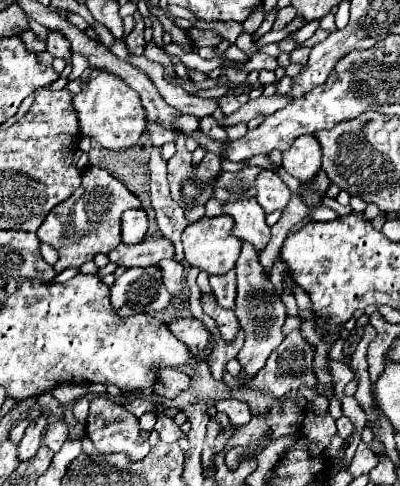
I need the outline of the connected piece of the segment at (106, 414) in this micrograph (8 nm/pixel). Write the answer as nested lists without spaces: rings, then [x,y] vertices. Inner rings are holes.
[[[94,397],[90,401],[90,415],[86,423],[86,435],[92,439],[98,453],[126,453],[132,461],[144,459],[150,451],[148,445],[148,433],[138,427],[138,419],[122,405],[106,399],[106,397]]]

